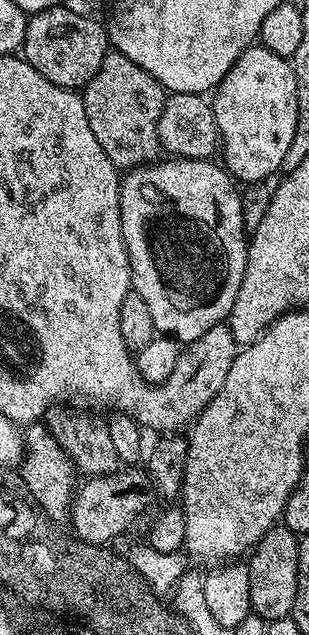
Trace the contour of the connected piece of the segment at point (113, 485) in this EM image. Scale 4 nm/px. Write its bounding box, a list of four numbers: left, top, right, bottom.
[69,468,147,546]

